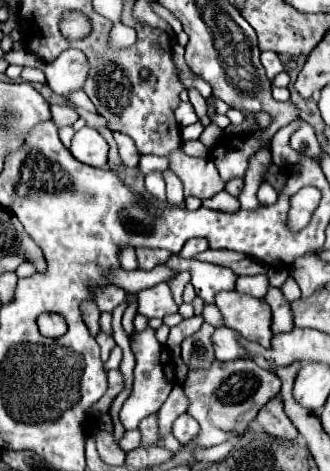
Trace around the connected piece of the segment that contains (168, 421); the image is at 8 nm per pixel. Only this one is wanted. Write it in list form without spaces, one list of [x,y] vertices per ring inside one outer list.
[[[180,384],[174,386],[174,390],[170,392],[168,400],[164,402],[164,406],[158,410],[158,424],[160,424],[160,438],[168,432],[172,432],[172,422],[184,414],[188,410],[188,398],[184,394],[184,388]]]

